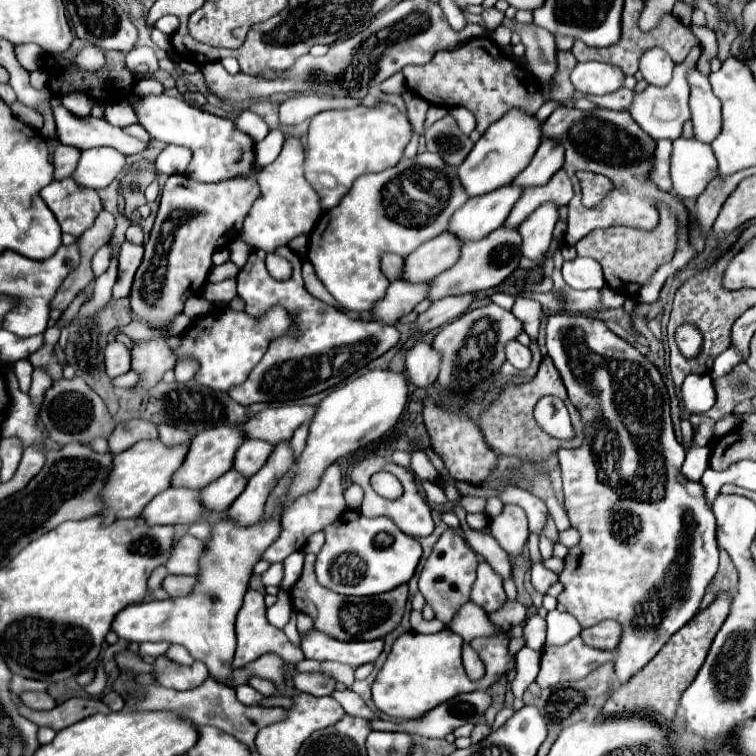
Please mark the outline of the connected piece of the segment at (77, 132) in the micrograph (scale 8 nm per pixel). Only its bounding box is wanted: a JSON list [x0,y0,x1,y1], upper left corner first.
[54,106,148,156]

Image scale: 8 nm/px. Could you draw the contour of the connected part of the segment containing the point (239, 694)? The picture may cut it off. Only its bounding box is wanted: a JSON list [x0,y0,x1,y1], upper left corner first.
[236,686,266,706]

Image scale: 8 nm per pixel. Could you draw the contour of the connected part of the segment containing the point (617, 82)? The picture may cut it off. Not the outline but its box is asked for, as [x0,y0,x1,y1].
[570,62,624,94]

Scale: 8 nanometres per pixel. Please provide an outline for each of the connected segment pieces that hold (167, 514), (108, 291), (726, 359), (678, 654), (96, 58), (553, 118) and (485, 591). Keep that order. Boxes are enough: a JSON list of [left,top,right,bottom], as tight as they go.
[[142,488,204,524],[74,238,118,320],[710,346,742,380],[602,592,730,726],[75,44,105,73],[542,106,696,303],[472,562,506,614]]

